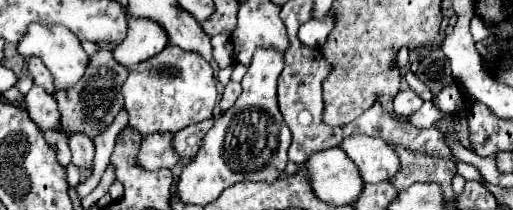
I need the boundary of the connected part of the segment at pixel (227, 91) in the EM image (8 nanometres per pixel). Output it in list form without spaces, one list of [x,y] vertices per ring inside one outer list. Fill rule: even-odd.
[[[228,82],[224,88],[224,94],[222,94],[222,100],[220,100],[220,110],[226,112],[228,108],[232,108],[236,98],[240,96],[240,92],[242,92],[242,88],[238,82]]]

